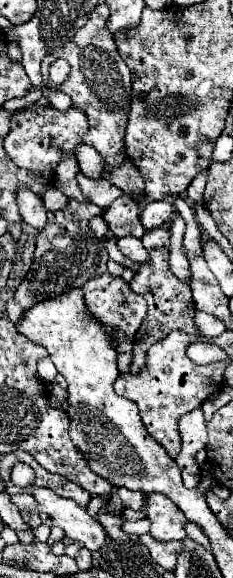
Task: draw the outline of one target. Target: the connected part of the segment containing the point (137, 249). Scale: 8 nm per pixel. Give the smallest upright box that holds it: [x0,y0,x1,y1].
[117,236,149,264]

